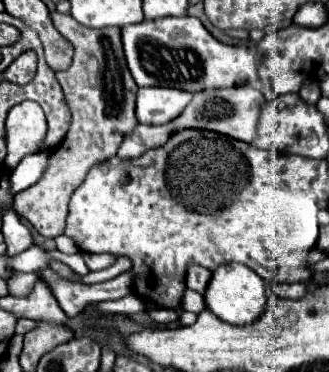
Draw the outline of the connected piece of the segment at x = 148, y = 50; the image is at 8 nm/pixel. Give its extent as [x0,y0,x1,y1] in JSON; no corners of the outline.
[121,17,259,93]

